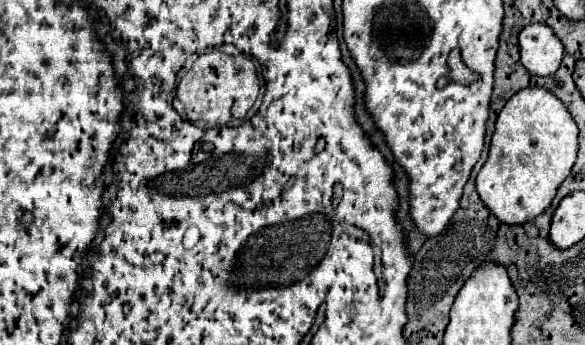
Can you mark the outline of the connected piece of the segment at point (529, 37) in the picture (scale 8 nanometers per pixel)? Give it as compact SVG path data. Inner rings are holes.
M542 23L526 25L518 35L518 47L522 65L528 69L528 73L538 77L554 75L564 55L560 39Z

